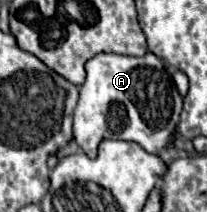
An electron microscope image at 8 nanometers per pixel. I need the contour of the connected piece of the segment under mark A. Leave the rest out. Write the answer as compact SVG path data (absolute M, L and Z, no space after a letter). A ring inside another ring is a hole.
M100 53L86 63L86 81L80 85L80 99L74 109L74 141L84 149L88 157L96 157L98 143L102 139L134 141L148 153L156 153L172 141L176 123L182 111L182 97L174 87L164 61L152 53L144 57L126 57L116 53Z

